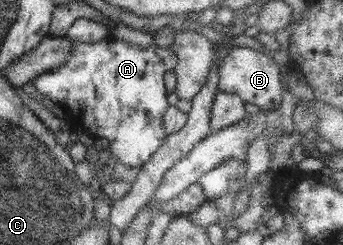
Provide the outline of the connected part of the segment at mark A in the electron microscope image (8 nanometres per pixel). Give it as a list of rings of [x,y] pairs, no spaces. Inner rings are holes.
[[[105,37],[98,43],[80,43],[80,41],[71,41],[70,53],[68,53],[68,57],[66,57],[66,61],[61,63],[60,67],[56,67],[56,69],[52,69],[52,71],[46,71],[44,75],[38,75],[36,79],[34,79],[34,87],[40,92],[40,94],[44,96],[49,96],[54,102],[60,103],[62,109],[64,109],[66,115],[68,115],[68,123],[73,126],[75,122],[77,122],[80,126],[86,127],[86,129],[90,129],[88,133],[92,135],[92,139],[107,139],[108,140],[108,151],[114,154],[114,157],[124,165],[128,165],[128,167],[141,167],[146,162],[148,162],[156,150],[164,144],[165,138],[168,136],[165,132],[165,127],[163,126],[163,113],[166,111],[166,108],[169,106],[168,104],[168,91],[166,91],[164,75],[166,75],[167,71],[174,71],[174,67],[176,67],[176,62],[178,58],[176,58],[176,54],[171,50],[163,49],[156,44],[148,47],[148,49],[140,49],[137,45],[133,45],[131,43],[127,43],[123,40],[113,39],[111,37]]]

